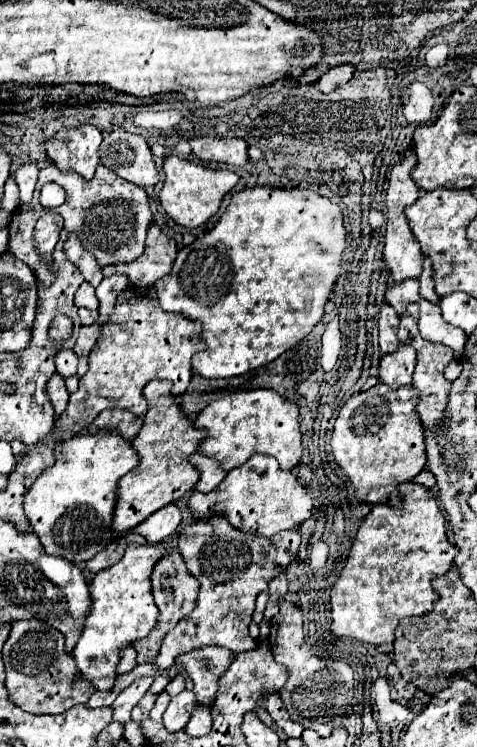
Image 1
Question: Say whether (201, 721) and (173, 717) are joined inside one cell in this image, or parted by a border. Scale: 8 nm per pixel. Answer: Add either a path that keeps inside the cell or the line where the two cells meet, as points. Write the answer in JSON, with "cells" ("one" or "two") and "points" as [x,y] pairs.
{"cells":"two","points":[[184,729],[192,718],[196,707],[199,707],[201,704]]}

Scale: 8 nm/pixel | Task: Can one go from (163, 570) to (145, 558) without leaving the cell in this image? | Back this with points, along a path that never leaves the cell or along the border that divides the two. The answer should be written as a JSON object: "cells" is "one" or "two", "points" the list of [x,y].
{"cells":"two","points":[[132,644],[138,639],[146,637],[156,626],[159,611],[152,595],[150,577],[157,560],[160,560],[161,556],[164,556],[169,548]]}

